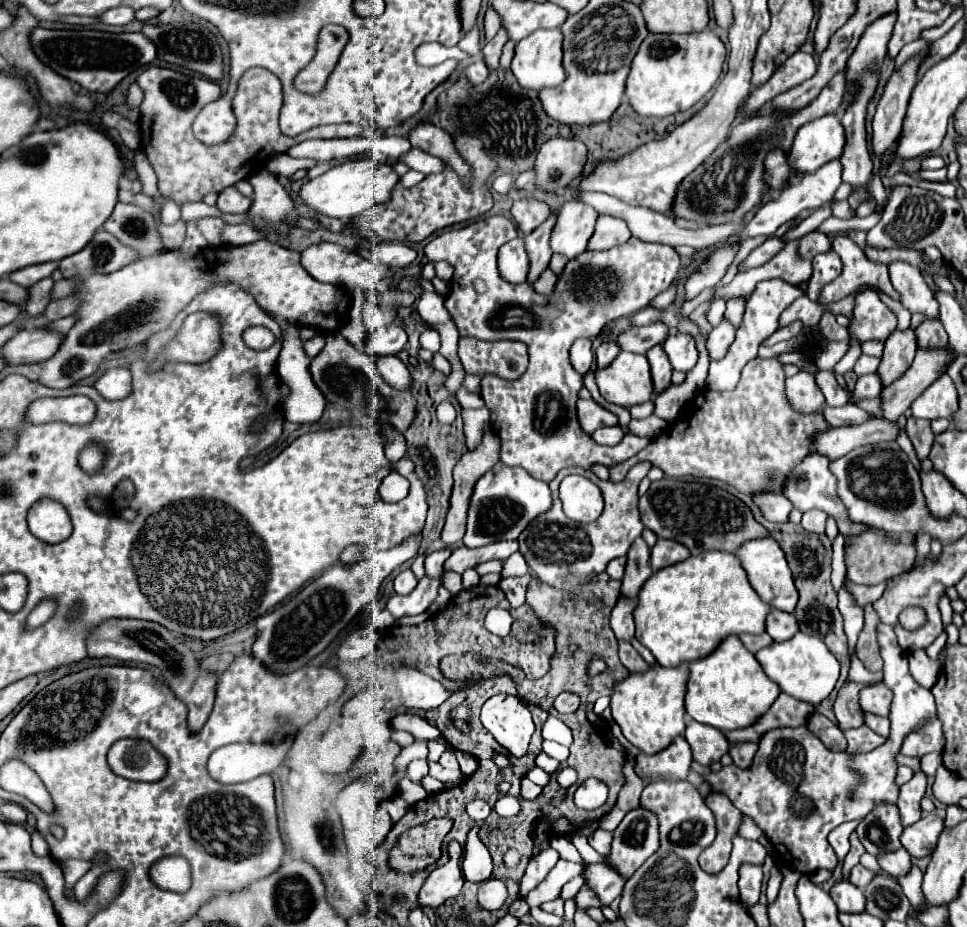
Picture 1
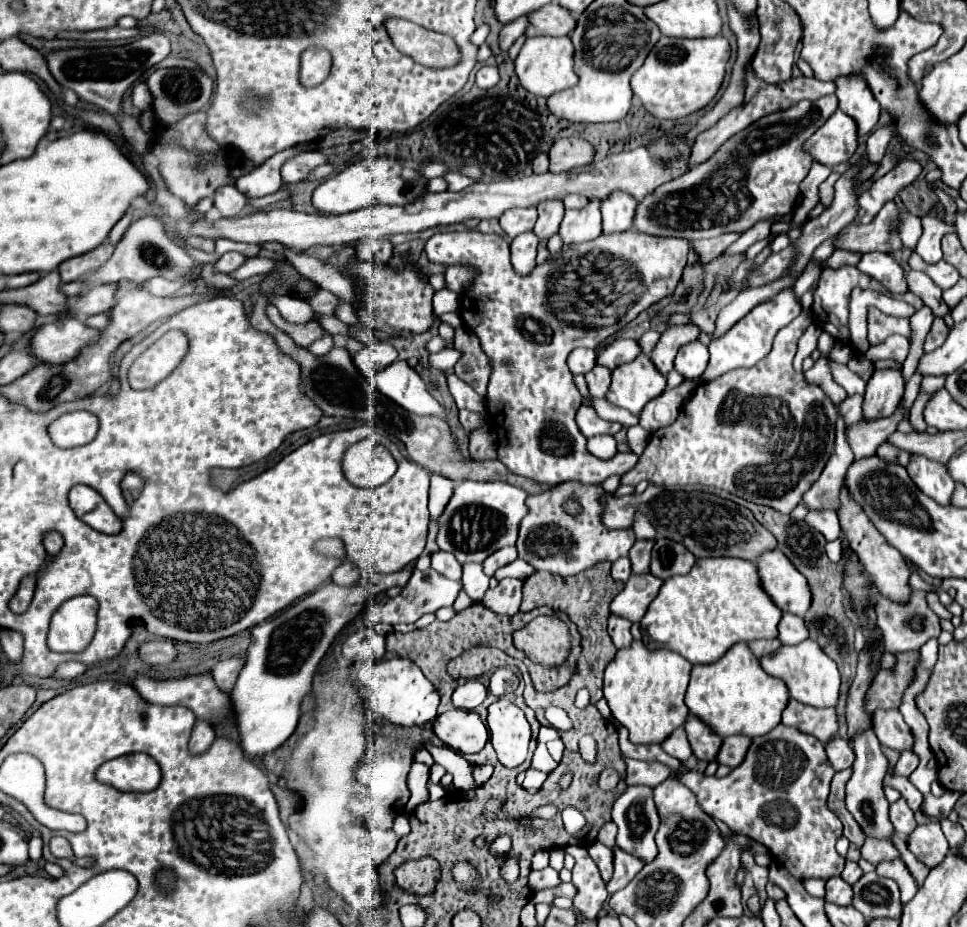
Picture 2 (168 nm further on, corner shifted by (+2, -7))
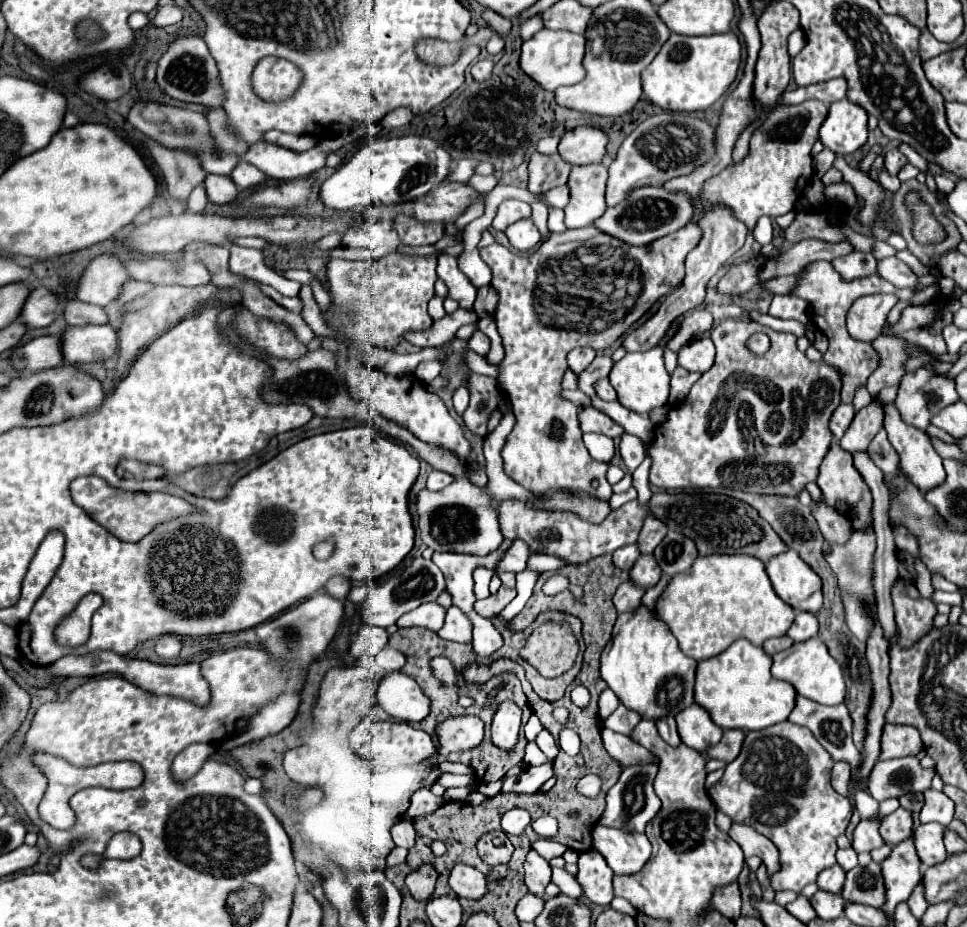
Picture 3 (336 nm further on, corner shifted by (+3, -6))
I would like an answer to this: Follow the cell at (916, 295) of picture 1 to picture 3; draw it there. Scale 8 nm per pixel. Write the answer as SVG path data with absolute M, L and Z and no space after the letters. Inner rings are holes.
M852 251L846 257L834 259L832 265L836 267L836 271L840 271L840 275L844 275L844 279L852 281L858 277L870 277L870 275L878 275L878 259L872 253L862 253L862 251Z

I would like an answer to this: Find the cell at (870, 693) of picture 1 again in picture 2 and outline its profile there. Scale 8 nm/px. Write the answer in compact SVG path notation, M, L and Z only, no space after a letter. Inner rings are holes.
M875 710L873 726L881 744L891 750L905 752L915 744L915 736L911 734L911 728L905 724L899 710Z

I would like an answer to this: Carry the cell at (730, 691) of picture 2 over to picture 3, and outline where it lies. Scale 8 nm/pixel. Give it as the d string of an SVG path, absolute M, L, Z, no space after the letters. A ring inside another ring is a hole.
M738 639L724 653L698 663L694 701L704 707L722 729L754 731L776 725L788 719L796 701L796 691L788 681L774 679L770 675L770 665L772 659L764 655L762 647L752 645L748 639Z

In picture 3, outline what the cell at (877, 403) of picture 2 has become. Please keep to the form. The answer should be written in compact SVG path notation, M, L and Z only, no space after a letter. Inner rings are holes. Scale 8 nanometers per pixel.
M874 397L870 405L866 405L856 413L856 419L840 439L840 445L850 453L868 449L868 443L882 427L884 427L884 403L878 397Z

